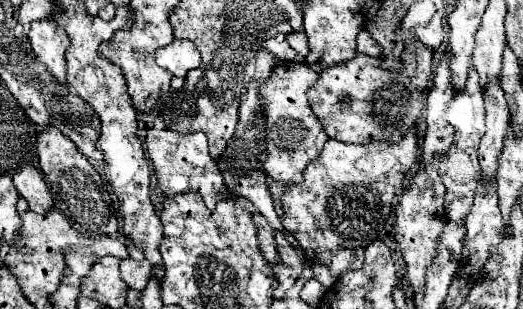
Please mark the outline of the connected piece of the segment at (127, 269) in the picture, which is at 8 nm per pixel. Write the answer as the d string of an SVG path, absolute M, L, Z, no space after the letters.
M135 259L121 261L121 277L135 291L143 291L143 287L149 281L149 271L151 271L151 263L147 259L145 261L135 261Z

